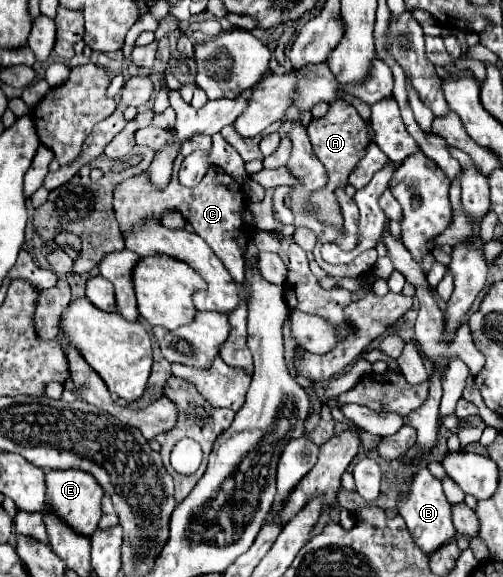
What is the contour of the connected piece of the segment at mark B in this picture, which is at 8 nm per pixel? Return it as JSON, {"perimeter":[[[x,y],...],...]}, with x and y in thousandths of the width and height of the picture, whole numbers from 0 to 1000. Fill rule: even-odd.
{"perimeter":[[[835,811],[827,818],[827,825],[819,828],[819,839],[815,839],[815,853],[795,870],[791,887],[803,899],[831,950],[839,950],[839,957],[851,964],[907,929],[907,915],[899,908],[899,877],[879,853],[879,835],[871,828],[863,828],[851,818],[851,811]]]}

